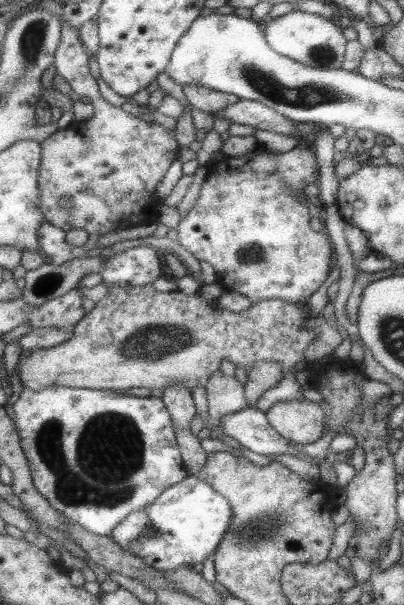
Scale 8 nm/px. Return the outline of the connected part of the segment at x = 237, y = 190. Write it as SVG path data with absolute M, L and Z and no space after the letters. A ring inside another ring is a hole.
M257 142L255 148L250 152L247 152L241 156L225 156L217 159L213 164L210 172L206 176L205 182L202 184L202 190L200 191L199 198L195 202L193 208L180 219L178 224L179 239L180 244L195 256L200 263L202 261L207 261L210 263L217 275L217 281L220 283L224 290L236 291L240 295L247 297L252 301L252 304L257 304L259 301L269 300L269 299L281 299L283 301L291 301L293 304L307 303L308 299L321 287L321 284L327 279L333 265L334 265L334 253L332 243L330 242L330 237L325 231L314 231L309 224L311 215L309 210L305 205L305 201L309 202L309 198L304 194L303 188L309 183L319 182L319 167L317 163L317 158L315 157L312 147L307 144L301 144L293 148L290 151L281 153L273 152L273 150L267 148L267 146L262 145ZM287 186L291 186L291 189L301 190L302 198L294 198L291 196L290 191L287 191Z

